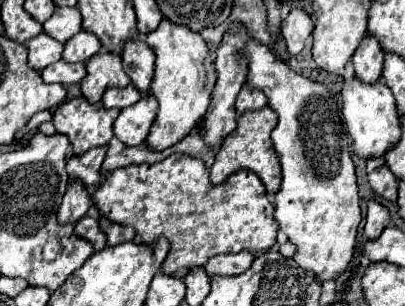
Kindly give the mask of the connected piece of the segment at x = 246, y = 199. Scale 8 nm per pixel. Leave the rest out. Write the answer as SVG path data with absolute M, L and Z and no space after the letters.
M170 154L166 160L156 164L126 166L122 170L110 172L110 176L98 184L96 192L92 194L92 202L100 216L122 226L132 226L148 246L154 246L158 238L164 236L170 244L170 250L162 262L162 272L174 278L184 278L194 266L204 266L210 256L242 250L256 254L264 252L276 242L278 224L274 222L274 206L268 202L266 188L256 174L242 170L232 174L224 184L212 186L204 162L186 154Z

